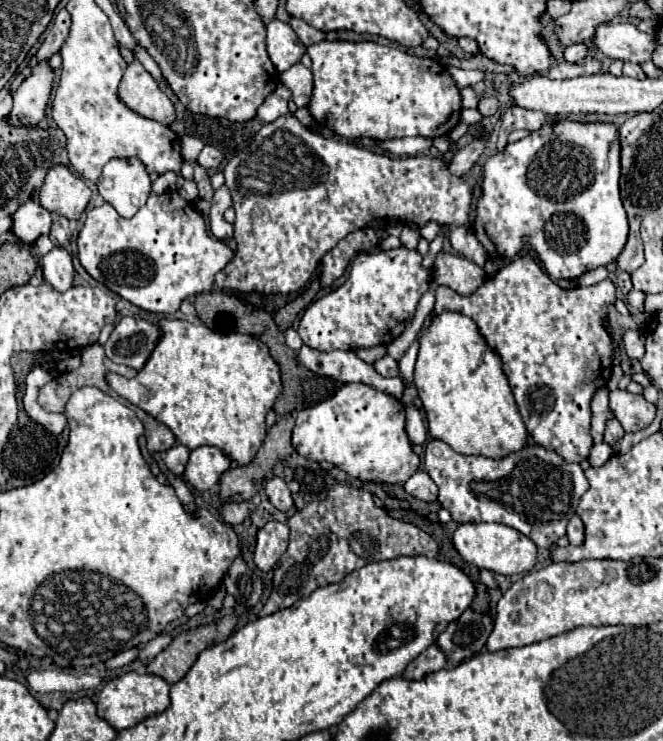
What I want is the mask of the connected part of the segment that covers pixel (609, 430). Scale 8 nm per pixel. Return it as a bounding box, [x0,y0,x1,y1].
[605,418,625,446]

